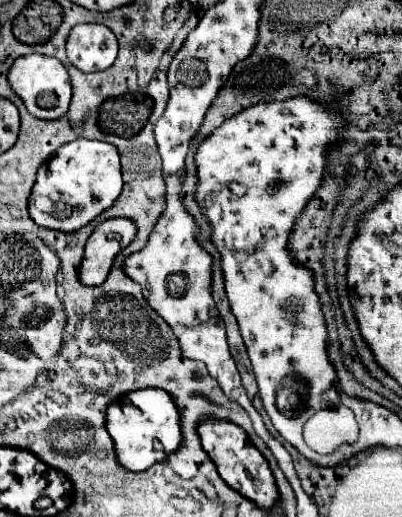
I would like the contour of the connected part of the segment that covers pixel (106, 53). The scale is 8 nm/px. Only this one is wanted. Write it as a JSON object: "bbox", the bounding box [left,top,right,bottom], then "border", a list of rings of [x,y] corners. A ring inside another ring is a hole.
{"bbox":[66,24,118,72],"border":[[[78,24],[70,30],[66,54],[72,66],[82,72],[100,72],[114,64],[118,42],[104,24]]]}

